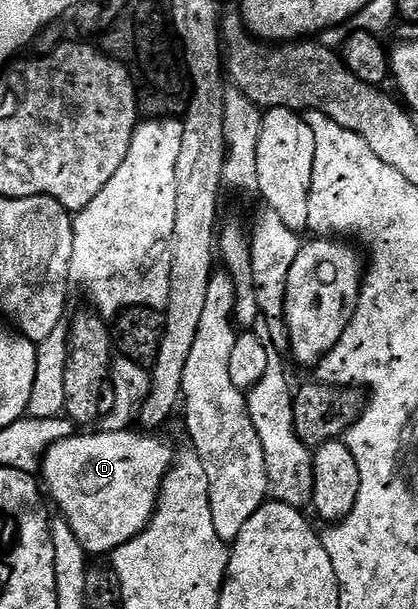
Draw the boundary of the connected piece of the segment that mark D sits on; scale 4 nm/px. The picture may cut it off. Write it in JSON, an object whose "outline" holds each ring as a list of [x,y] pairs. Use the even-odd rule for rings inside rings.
{"outline":[[[99,429],[96,430],[96,435],[84,435],[84,433],[78,433],[68,437],[68,439],[57,441],[48,449],[43,458],[41,468],[42,482],[45,484],[49,495],[49,490],[51,490],[51,495],[55,498],[56,505],[64,511],[60,512],[65,516],[67,522],[71,524],[75,536],[81,541],[81,545],[87,551],[88,556],[95,557],[95,555],[103,555],[106,551],[107,554],[115,552],[121,545],[125,545],[126,543],[131,542],[132,539],[136,539],[138,535],[151,524],[151,519],[155,515],[155,508],[159,506],[159,496],[163,489],[165,477],[171,472],[172,467],[174,467],[177,462],[177,456],[175,456],[174,449],[171,448],[161,436],[159,436],[159,433],[144,433],[142,430],[139,430],[140,432],[135,430],[136,429],[128,429],[125,431],[104,431]]]}

